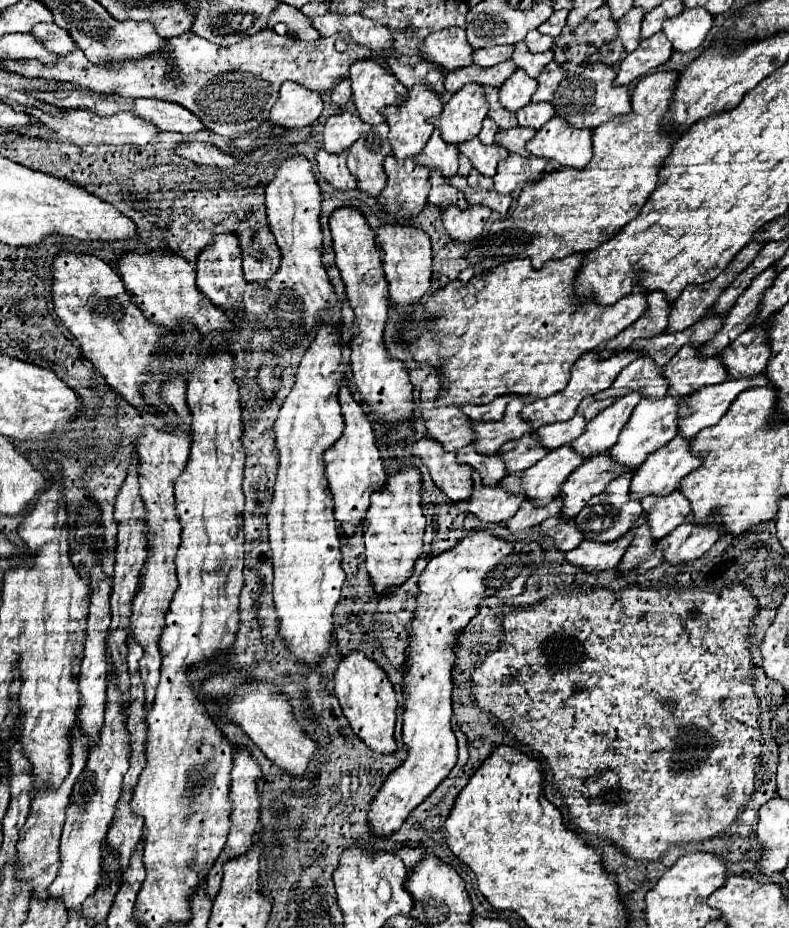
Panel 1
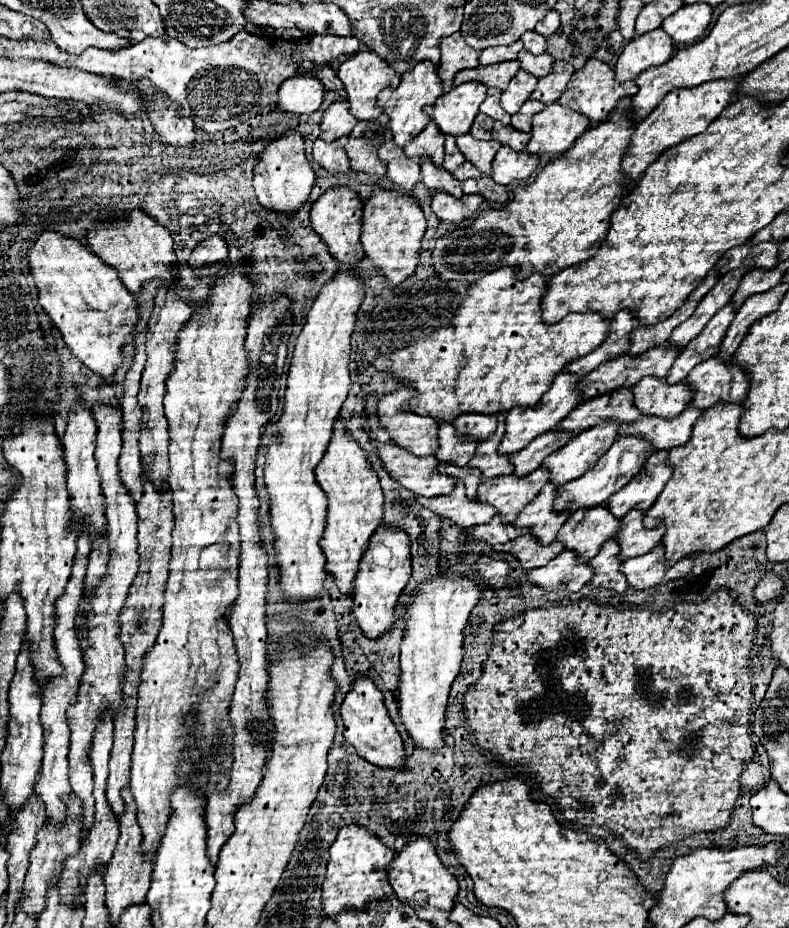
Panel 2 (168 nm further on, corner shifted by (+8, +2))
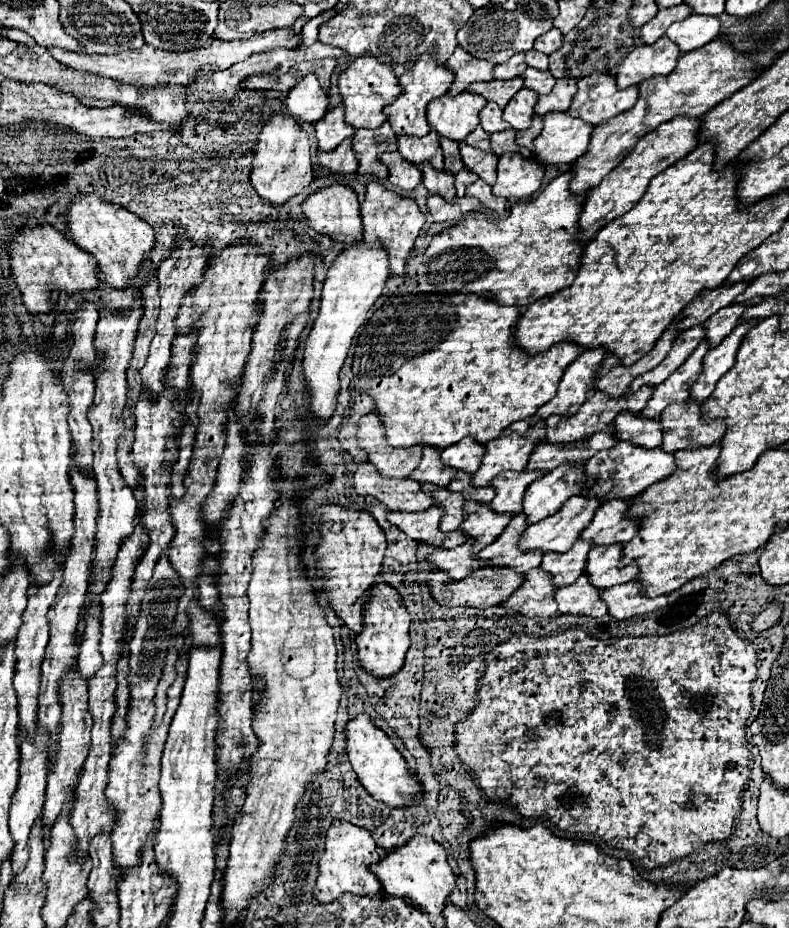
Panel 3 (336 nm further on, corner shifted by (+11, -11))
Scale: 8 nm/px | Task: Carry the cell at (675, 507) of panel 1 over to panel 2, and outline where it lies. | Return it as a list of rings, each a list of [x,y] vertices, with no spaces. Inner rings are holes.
[[[633,509],[623,517],[621,531],[615,535],[615,539],[621,545],[621,559],[643,555],[643,553],[651,551],[663,539],[665,523],[661,523],[653,529],[647,529],[647,527],[643,527],[643,517],[645,517],[645,513],[639,509]]]

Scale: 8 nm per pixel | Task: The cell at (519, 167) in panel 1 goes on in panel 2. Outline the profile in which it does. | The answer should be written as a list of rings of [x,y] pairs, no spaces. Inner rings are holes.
[[[501,147],[493,159],[493,181],[509,185],[513,181],[527,179],[537,169],[539,157],[529,153],[517,153],[509,147]]]

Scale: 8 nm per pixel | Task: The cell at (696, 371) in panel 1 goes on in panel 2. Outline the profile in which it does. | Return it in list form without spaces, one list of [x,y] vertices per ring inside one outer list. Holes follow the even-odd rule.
[[[645,377],[637,387],[633,387],[635,405],[645,415],[665,415],[671,419],[679,411],[683,411],[693,399],[693,387],[685,381],[667,383],[667,379]]]

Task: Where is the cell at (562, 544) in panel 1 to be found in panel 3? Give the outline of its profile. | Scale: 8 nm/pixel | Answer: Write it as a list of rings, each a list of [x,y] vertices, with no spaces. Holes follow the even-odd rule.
[[[482,567],[475,570],[470,576],[466,576],[466,580],[454,582],[454,580],[450,580],[450,576],[446,576],[446,572],[428,572],[424,578],[424,584],[428,584],[432,598],[440,606],[488,608],[488,606],[502,604],[502,600],[506,600],[506,596],[510,596],[518,588],[518,584],[522,584],[522,574],[514,574],[510,568]],[[478,576],[489,578],[478,578]]]

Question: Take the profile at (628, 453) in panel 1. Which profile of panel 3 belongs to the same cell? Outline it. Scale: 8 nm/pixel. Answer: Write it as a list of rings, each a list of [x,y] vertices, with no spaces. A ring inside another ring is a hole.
[[[572,496],[556,514],[528,526],[518,542],[518,548],[522,552],[566,552],[578,540],[578,532],[590,524],[598,506],[598,500]]]

